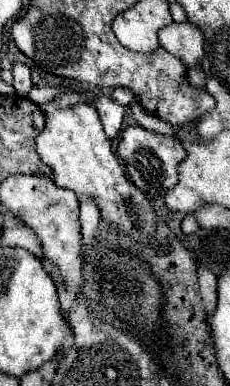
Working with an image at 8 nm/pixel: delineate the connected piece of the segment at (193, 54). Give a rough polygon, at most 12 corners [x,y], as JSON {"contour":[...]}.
{"contour":[[174,22],[160,46],[188,70],[204,56],[204,36],[194,24]]}

